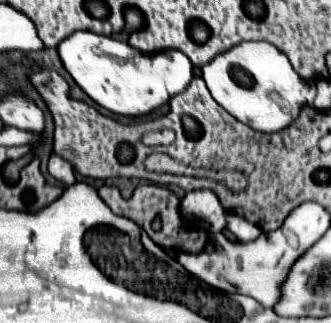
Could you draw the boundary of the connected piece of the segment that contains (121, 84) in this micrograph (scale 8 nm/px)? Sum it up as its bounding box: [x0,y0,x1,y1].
[58,30,192,116]

